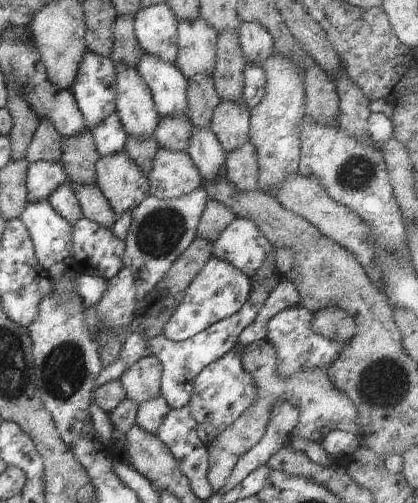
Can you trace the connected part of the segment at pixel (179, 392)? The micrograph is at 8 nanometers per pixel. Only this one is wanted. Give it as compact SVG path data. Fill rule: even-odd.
M252 281L252 293L249 300L234 315L221 319L199 334L179 342L168 339L164 334L157 335L148 341L147 353L154 354L163 367L160 380L161 395L170 409L177 410L189 405L196 376L207 365L220 359L228 351L236 349L240 333L254 321L258 310L268 299L269 293L270 289Z

